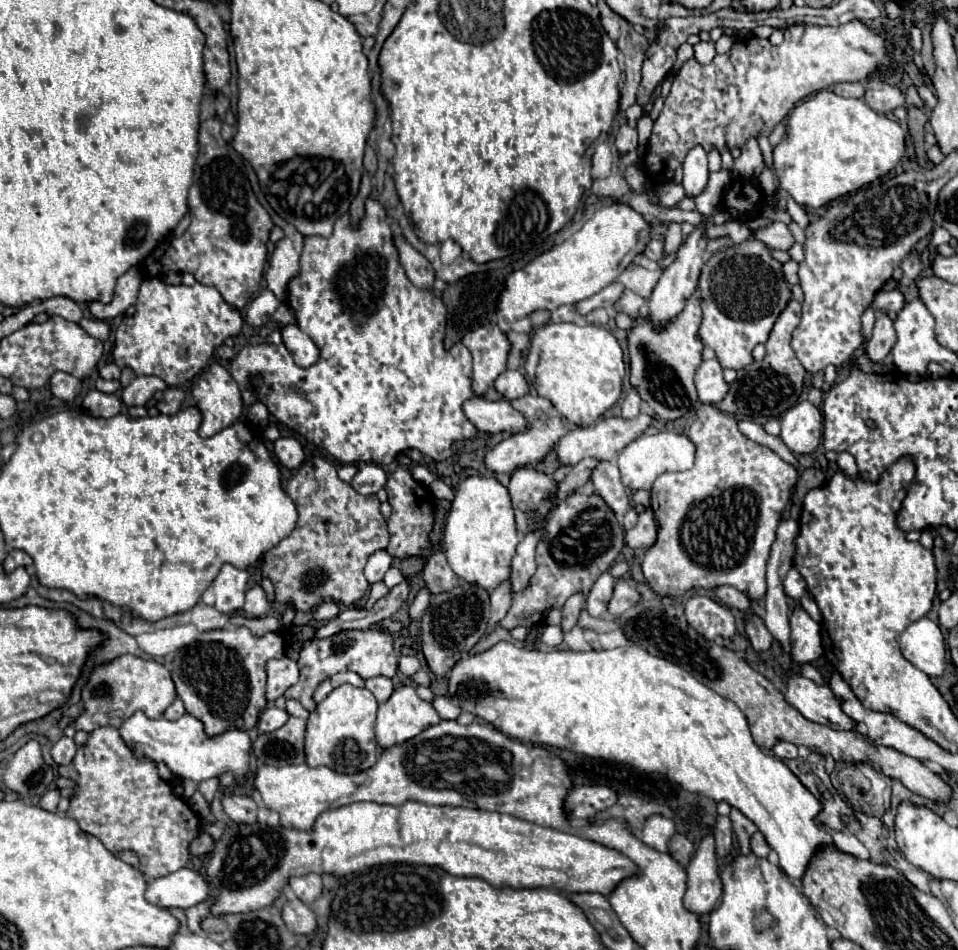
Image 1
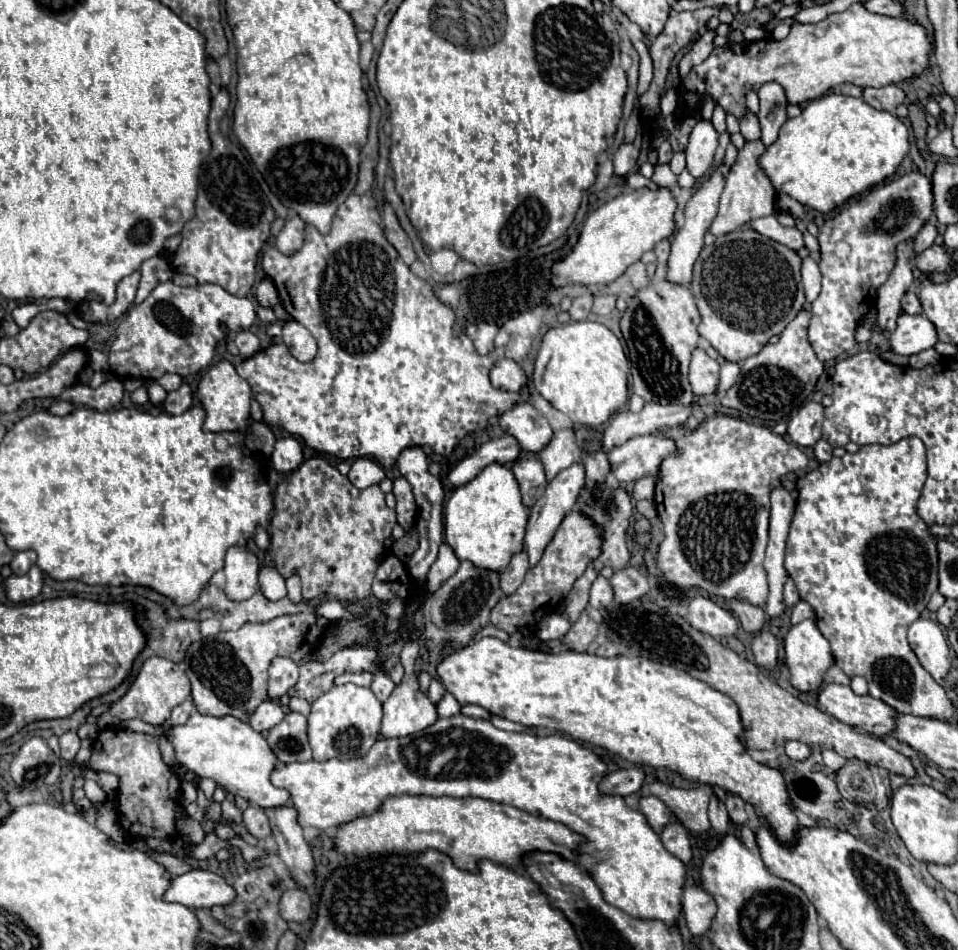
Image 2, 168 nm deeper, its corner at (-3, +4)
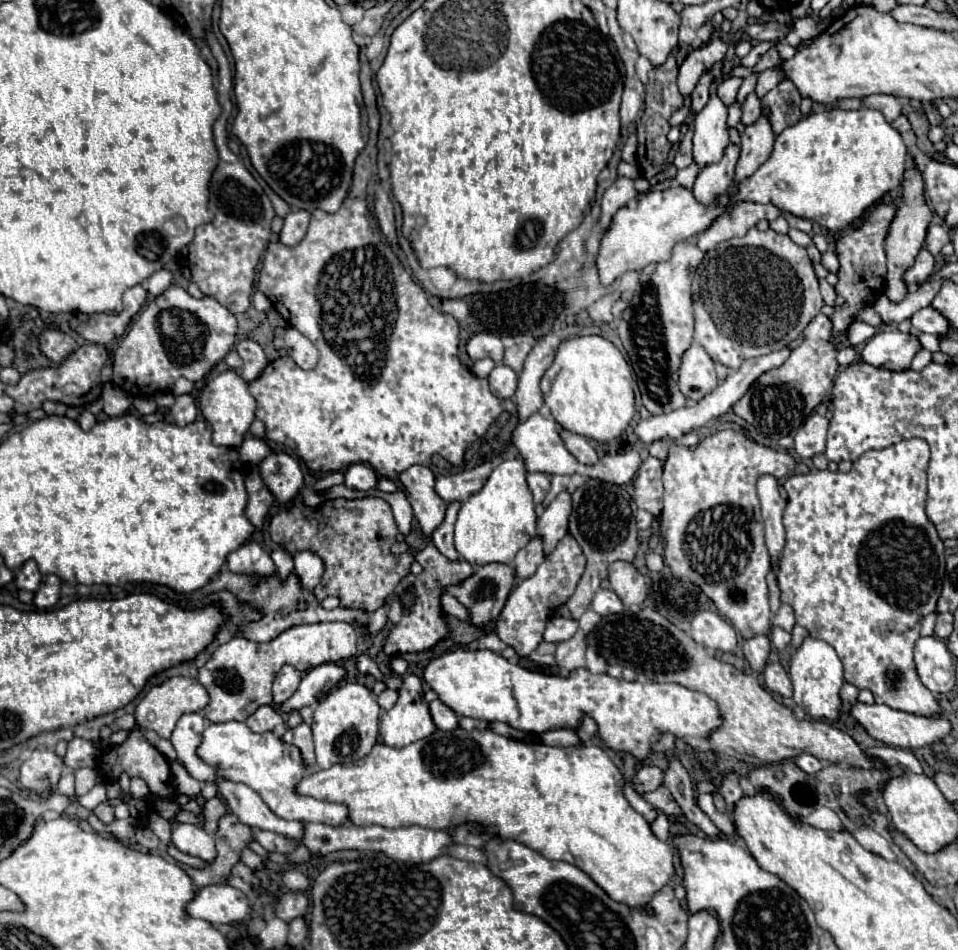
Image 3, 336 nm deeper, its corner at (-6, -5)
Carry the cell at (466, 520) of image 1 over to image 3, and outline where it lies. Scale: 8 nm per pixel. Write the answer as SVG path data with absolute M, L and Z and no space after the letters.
M522 458L504 460L496 466L480 492L462 502L454 524L454 544L458 554L470 564L502 562L508 564L530 538L536 536L536 512L526 484L526 466Z

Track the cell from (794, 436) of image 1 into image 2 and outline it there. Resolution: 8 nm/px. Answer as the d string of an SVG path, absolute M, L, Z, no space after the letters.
M809 401L789 421L787 435L791 437L793 443L801 447L813 447L821 439L821 423L823 423L823 405Z

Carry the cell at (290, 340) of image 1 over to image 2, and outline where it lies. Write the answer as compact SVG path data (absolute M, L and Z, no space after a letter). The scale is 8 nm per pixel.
M287 321L283 325L283 343L291 349L293 357L299 361L311 361L317 353L317 341L297 321Z

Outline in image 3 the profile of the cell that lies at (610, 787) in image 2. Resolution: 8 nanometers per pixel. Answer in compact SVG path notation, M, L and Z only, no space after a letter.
M644 766L644 768L640 768L634 774L632 786L634 786L634 790L638 794L646 794L646 792L656 790L662 784L662 778L664 778L664 774L662 774L660 768L656 768L656 766Z

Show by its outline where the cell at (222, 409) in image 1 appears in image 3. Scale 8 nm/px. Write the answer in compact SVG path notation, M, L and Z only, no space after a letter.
M226 370L204 386L204 390L200 394L200 410L202 410L204 418L212 424L212 430L214 430L212 442L220 444L220 446L238 448L254 420L256 400L248 392L248 384L234 370Z

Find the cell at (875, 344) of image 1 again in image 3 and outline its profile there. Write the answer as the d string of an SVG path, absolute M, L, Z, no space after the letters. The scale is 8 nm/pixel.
M912 168L906 172L906 182L904 182L904 194L902 200L898 202L898 210L896 210L896 218L890 224L888 236L886 236L886 258L888 258L888 276L886 276L886 296L892 302L902 302L902 298L908 294L908 286L906 282L902 282L902 274L914 266L914 258L920 252L924 238L926 238L926 228L932 220L932 212L926 206L924 200L924 182L922 182L922 174L918 168Z

